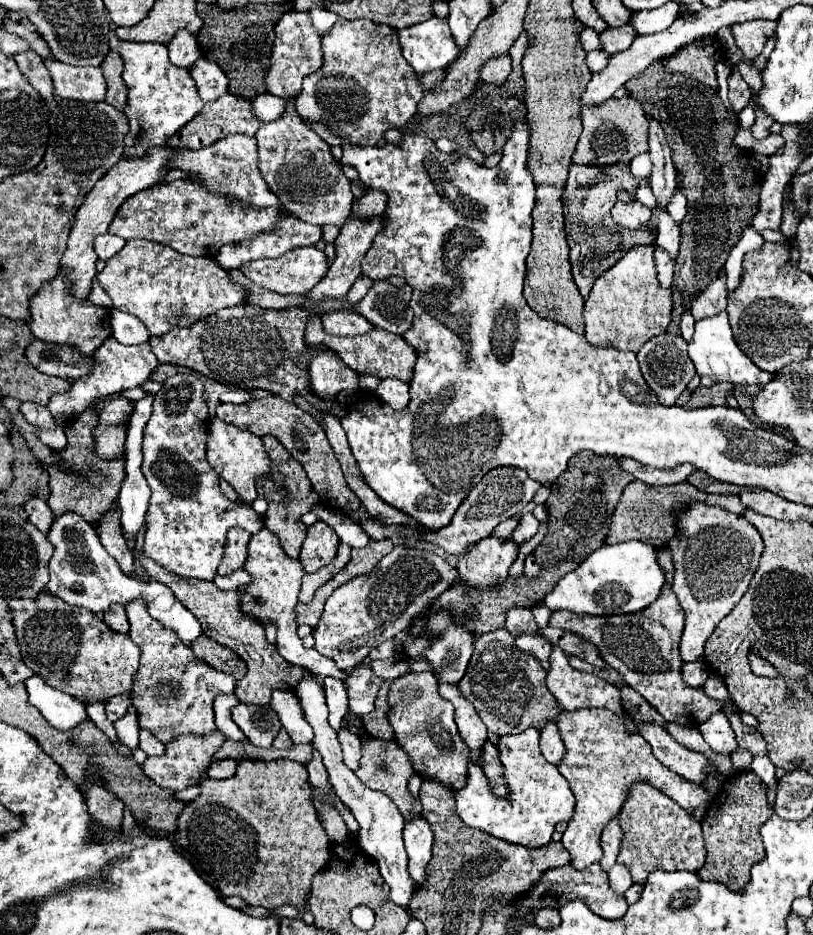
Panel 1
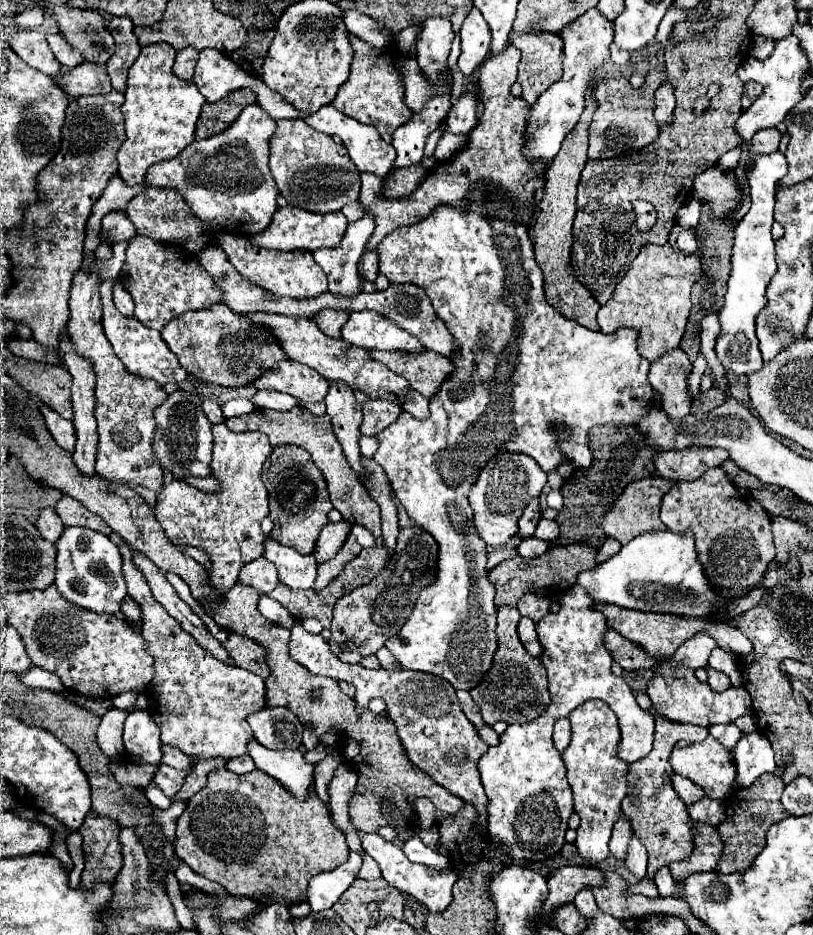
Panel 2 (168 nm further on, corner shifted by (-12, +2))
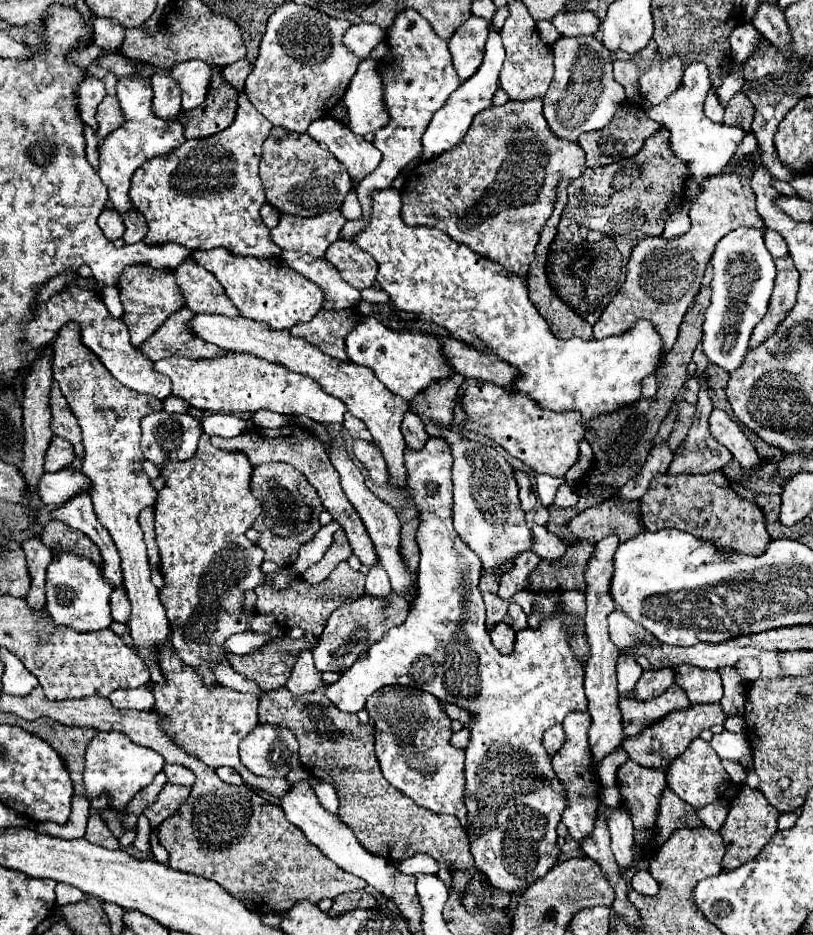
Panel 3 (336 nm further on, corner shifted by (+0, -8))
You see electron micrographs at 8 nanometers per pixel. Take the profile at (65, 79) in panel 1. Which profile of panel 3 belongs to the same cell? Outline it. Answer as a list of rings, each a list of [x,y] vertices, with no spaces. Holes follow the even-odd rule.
[[[85,75],[85,79],[79,83],[79,113],[83,117],[83,123],[91,125],[93,129],[97,127],[95,111],[103,97],[105,97],[105,87],[101,79],[95,75]]]

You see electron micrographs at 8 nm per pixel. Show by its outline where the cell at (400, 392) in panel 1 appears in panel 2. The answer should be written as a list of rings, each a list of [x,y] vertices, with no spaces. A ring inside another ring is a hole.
[[[409,391],[403,409],[407,413],[411,413],[415,419],[427,419],[429,417],[429,399],[425,399],[421,393],[417,391]]]

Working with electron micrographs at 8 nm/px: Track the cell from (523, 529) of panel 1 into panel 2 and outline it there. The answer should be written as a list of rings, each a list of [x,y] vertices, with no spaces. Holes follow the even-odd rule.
[[[541,519],[539,525],[537,525],[537,531],[535,531],[535,537],[537,539],[543,539],[547,543],[551,541],[557,541],[559,539],[559,525],[557,521],[551,521],[551,519]]]

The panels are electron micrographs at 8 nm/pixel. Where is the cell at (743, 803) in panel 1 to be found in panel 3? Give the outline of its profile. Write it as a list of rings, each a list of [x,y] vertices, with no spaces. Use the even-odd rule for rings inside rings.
[[[741,785],[737,795],[731,799],[729,815],[719,831],[723,837],[725,849],[727,849],[727,853],[721,861],[723,871],[737,869],[737,867],[749,863],[751,859],[755,859],[757,853],[763,849],[763,845],[771,839],[771,835],[777,833],[777,817],[779,817],[779,811],[765,799],[765,795],[759,789],[751,789],[747,785]]]

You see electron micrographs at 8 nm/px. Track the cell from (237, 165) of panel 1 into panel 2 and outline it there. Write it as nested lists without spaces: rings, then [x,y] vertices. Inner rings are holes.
[[[253,101],[223,133],[193,141],[183,153],[179,153],[179,157],[151,165],[145,173],[143,185],[179,191],[191,213],[203,219],[207,227],[239,235],[261,233],[271,225],[271,215],[277,211],[279,195],[267,165],[269,139],[273,133],[275,119]]]

